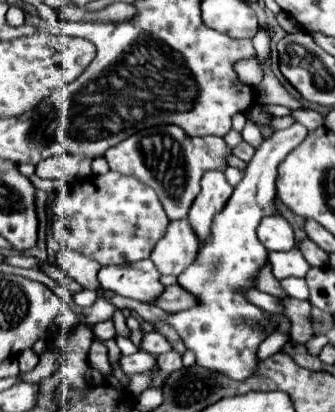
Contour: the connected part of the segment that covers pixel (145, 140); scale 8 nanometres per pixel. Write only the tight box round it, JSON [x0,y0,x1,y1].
[104,124,232,220]

